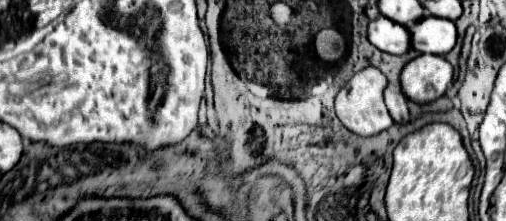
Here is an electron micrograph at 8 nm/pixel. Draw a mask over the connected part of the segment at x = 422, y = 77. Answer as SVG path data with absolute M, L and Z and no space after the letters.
M418 55L400 73L400 91L408 101L426 105L444 95L452 81L452 65L438 55Z

